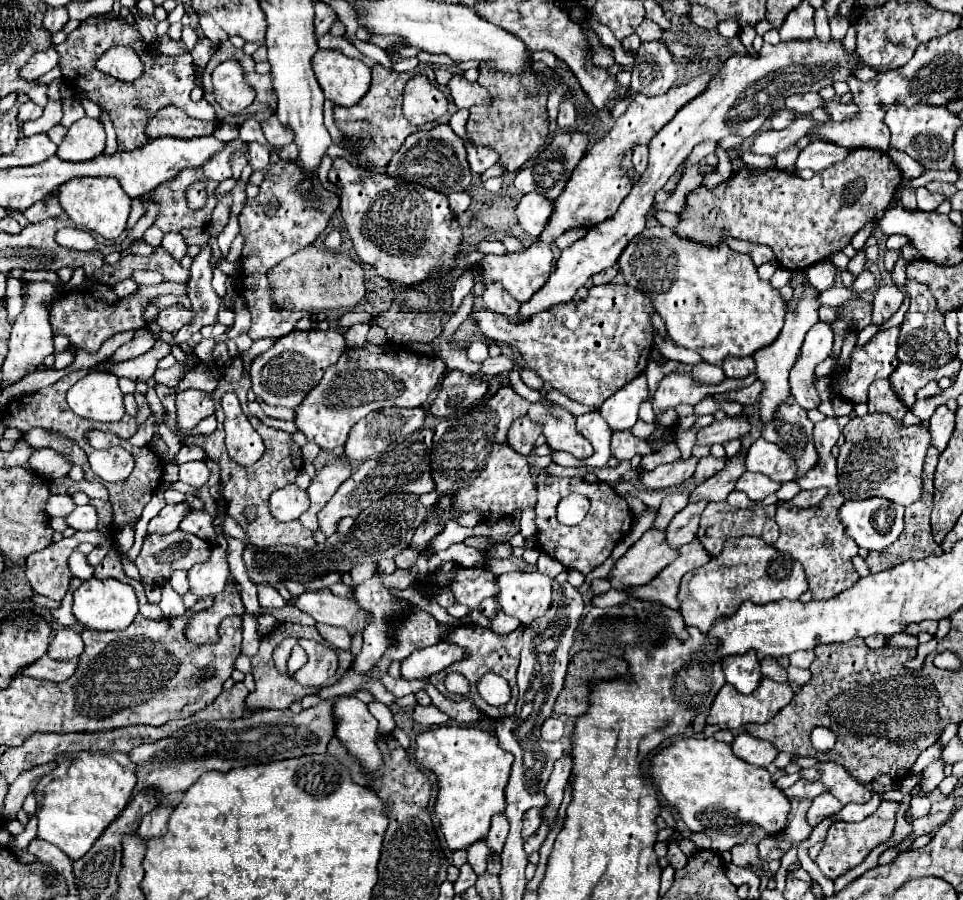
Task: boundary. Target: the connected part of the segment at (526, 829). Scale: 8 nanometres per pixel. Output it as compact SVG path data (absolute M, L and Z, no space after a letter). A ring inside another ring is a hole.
M531 809L527 815L523 815L523 839L531 837L541 825L541 809Z

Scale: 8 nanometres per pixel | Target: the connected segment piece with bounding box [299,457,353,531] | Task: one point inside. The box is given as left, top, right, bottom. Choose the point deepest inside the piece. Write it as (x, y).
(326, 482)

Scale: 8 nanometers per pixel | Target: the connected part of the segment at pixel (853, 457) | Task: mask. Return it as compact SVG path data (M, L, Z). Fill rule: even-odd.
M887 413L853 417L843 429L845 443L839 447L839 493L849 501L883 497L899 505L911 505L923 495L923 463L931 445L927 425L905 425Z

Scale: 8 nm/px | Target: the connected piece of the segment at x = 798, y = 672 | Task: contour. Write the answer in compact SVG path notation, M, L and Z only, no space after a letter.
M793 666L787 668L789 682L795 682L803 686L811 678L811 672L808 669L800 669Z

